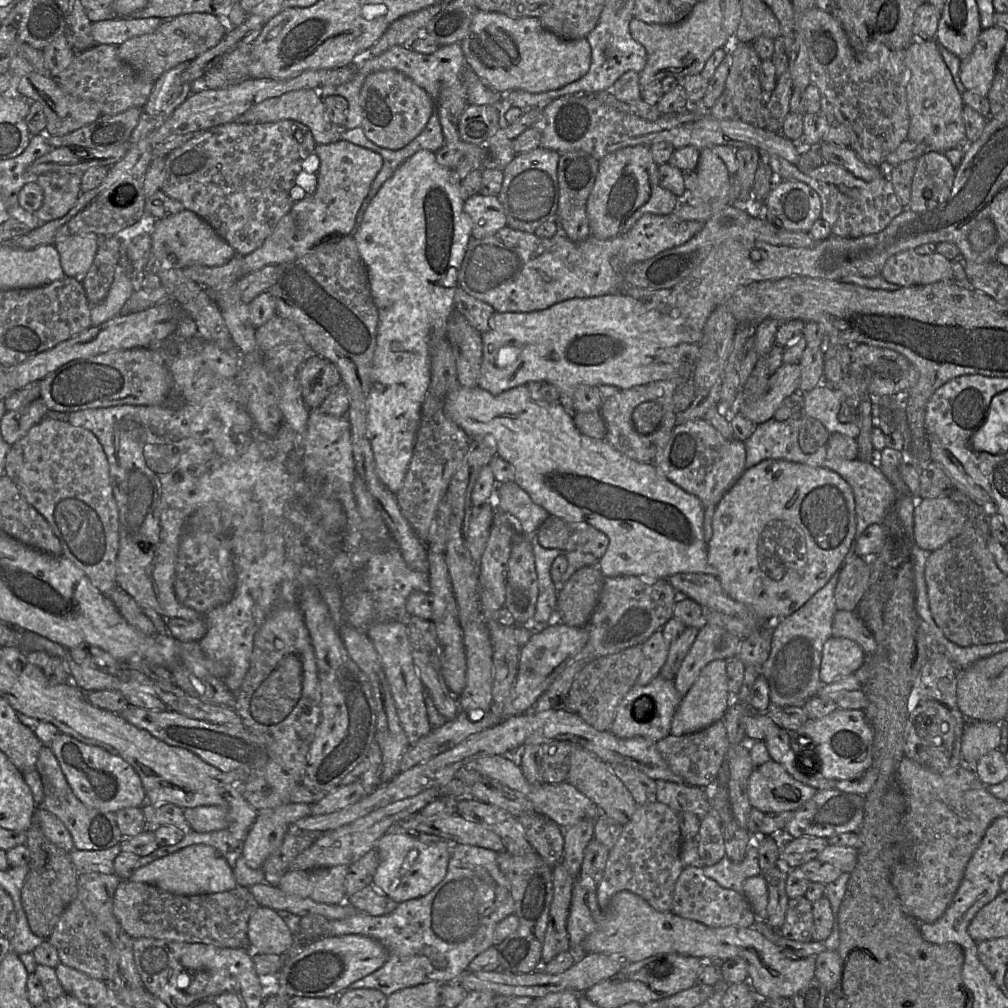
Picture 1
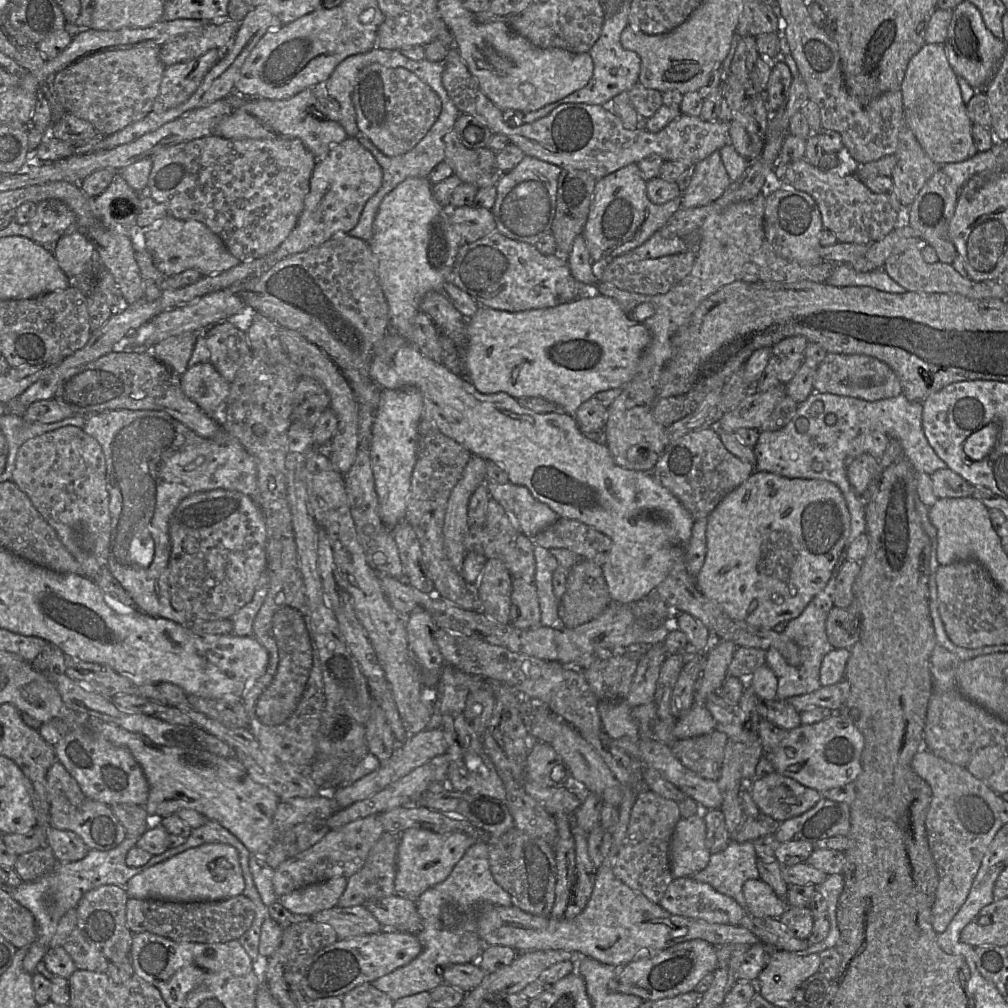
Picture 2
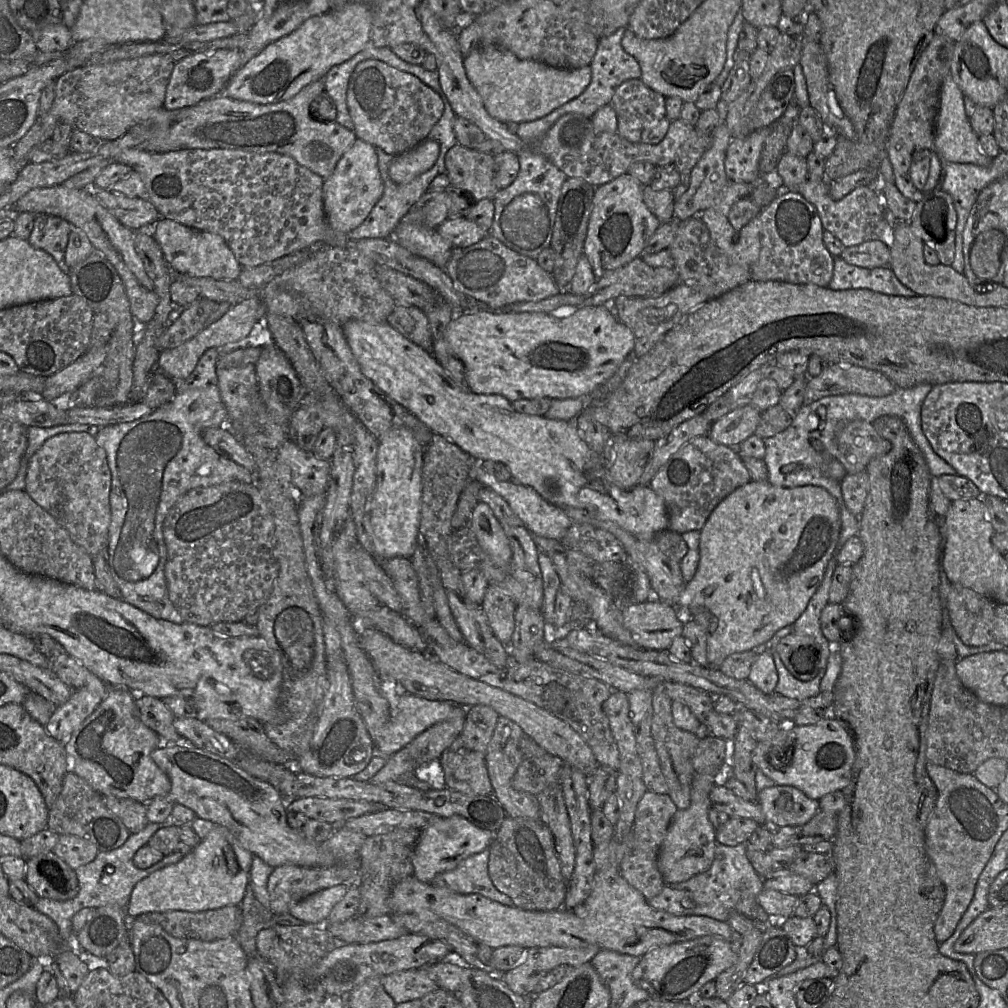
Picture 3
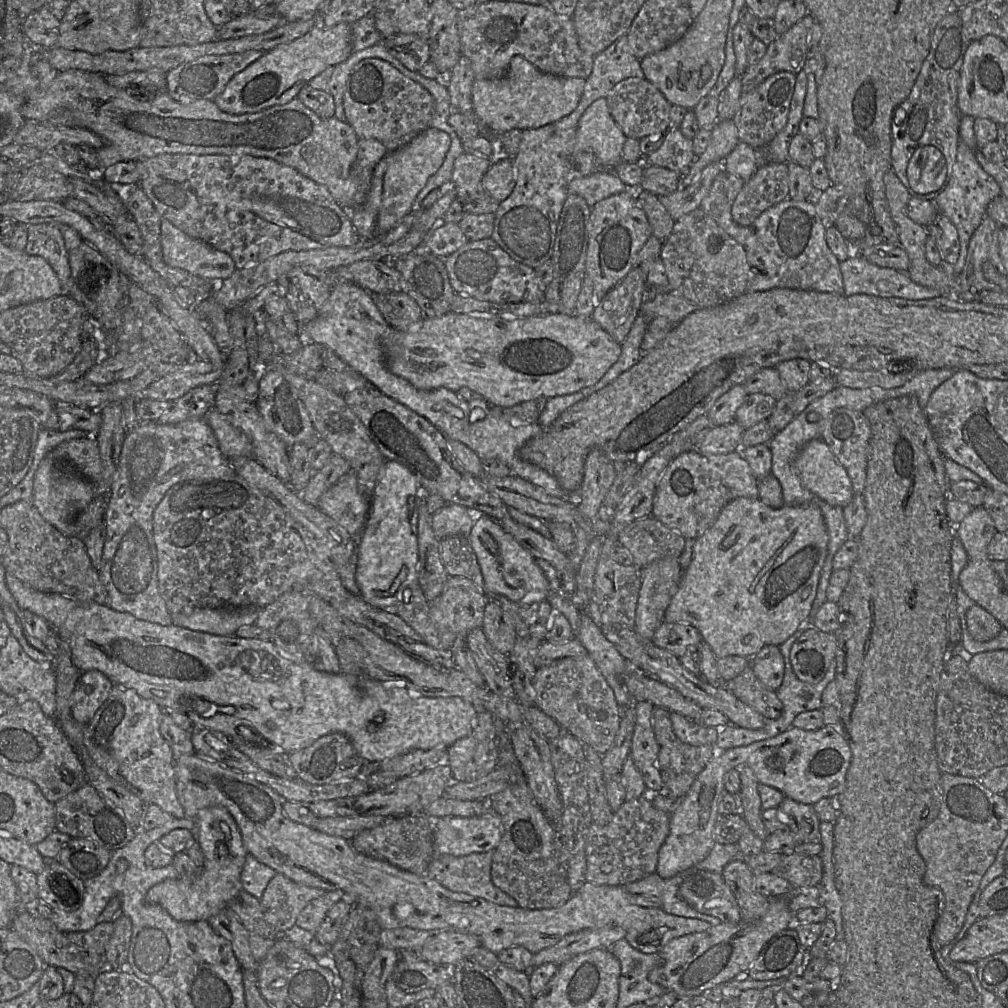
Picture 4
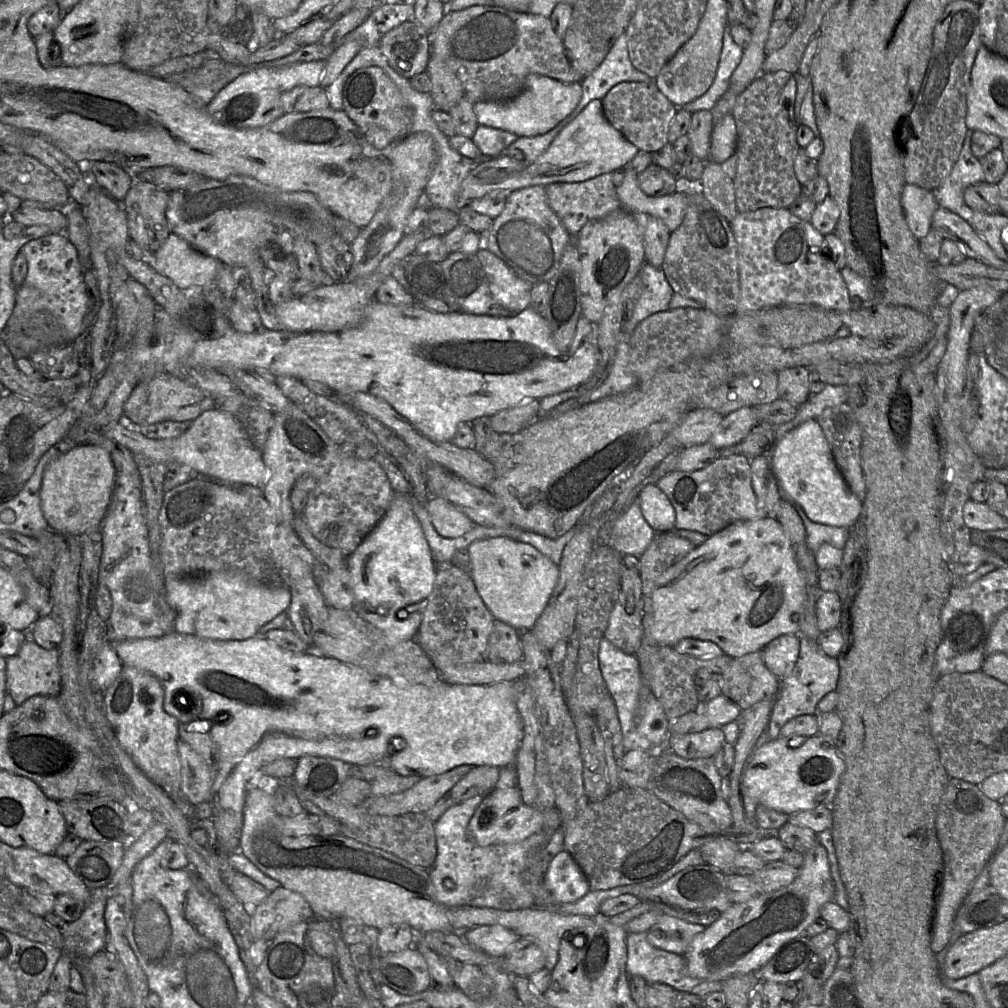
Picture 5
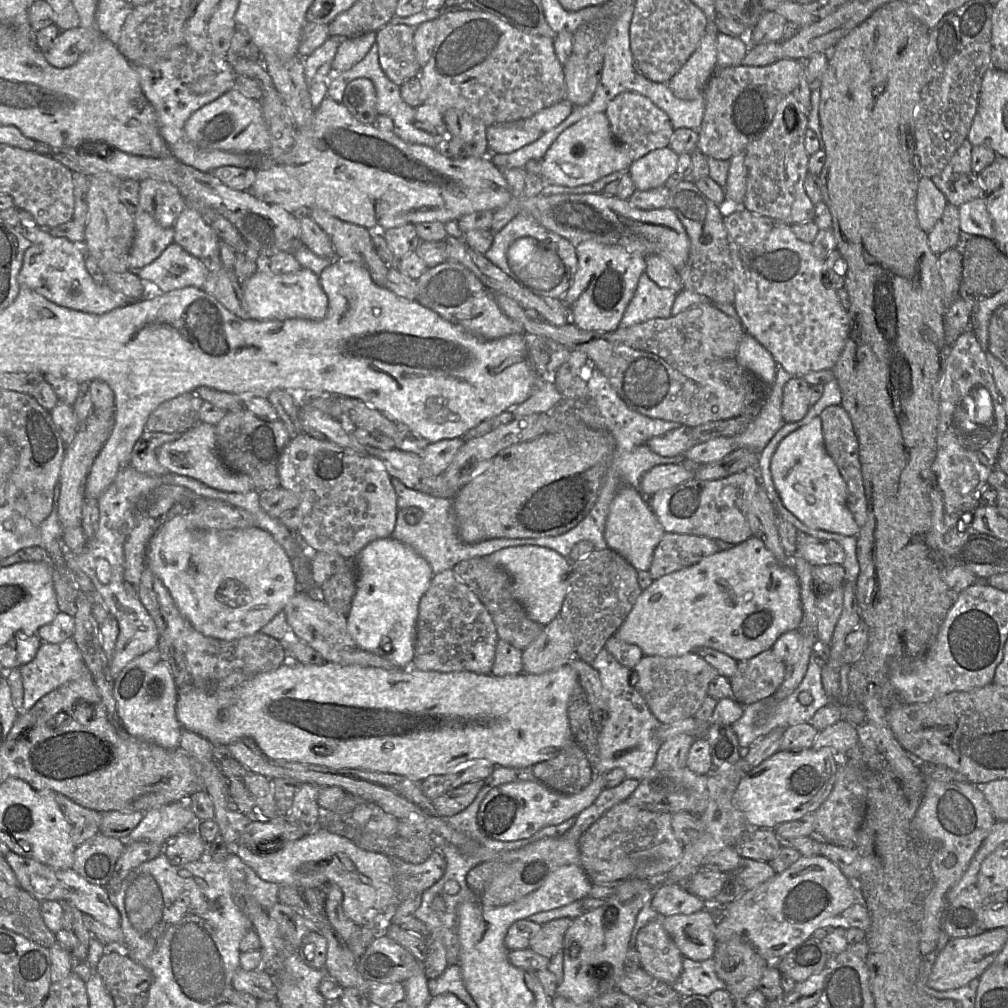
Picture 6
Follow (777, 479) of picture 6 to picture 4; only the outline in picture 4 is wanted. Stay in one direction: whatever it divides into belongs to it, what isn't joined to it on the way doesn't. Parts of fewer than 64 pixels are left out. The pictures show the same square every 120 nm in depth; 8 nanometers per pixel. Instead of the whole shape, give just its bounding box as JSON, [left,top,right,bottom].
[794,439,855,508]

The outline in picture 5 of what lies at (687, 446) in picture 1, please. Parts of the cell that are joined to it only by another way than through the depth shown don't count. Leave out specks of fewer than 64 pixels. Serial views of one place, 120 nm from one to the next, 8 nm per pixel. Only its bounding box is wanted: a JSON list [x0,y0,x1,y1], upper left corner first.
[656,455,767,536]

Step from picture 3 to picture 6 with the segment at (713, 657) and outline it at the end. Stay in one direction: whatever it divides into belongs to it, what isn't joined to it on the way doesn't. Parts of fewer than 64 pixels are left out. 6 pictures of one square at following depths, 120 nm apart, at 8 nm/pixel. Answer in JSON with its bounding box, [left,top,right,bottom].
[614,535,802,661]

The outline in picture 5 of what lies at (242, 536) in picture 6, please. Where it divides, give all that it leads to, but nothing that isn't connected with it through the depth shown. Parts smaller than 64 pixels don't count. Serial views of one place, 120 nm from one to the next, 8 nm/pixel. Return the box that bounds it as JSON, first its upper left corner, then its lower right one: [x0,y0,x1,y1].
[165,570,291,641]

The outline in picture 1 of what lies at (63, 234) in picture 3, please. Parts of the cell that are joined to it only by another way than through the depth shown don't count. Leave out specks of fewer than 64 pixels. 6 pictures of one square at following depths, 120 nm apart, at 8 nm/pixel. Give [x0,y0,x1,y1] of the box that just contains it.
[34,172,82,224]

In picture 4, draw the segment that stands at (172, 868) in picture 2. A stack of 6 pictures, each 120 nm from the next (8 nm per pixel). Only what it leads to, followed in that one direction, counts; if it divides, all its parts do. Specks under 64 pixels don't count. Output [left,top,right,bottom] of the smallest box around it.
[145,808,248,921]

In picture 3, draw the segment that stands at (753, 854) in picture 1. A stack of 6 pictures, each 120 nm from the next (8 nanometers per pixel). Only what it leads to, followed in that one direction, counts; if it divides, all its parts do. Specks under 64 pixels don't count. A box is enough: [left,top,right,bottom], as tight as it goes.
[666,842,772,925]

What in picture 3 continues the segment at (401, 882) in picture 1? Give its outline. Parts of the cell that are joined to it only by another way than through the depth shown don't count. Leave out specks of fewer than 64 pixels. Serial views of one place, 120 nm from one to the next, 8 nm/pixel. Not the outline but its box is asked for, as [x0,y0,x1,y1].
[412,816,494,883]

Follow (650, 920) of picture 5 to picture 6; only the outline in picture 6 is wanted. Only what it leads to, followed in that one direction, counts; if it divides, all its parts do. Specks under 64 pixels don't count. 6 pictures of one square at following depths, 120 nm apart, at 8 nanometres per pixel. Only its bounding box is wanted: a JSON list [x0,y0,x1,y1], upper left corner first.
[651,882,706,918]

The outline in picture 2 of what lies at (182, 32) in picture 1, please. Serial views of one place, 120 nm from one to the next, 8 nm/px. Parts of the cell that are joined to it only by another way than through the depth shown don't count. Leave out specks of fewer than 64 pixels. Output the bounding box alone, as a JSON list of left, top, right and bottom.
[160,22,240,67]

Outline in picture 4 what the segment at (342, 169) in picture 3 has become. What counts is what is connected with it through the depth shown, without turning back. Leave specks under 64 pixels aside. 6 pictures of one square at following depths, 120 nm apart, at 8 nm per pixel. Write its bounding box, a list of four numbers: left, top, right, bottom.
[349,139,387,208]

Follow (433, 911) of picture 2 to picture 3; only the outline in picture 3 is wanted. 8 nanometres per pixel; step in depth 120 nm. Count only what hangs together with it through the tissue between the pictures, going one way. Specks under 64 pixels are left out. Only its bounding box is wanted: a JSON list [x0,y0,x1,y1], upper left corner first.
[381,850,513,1004]

